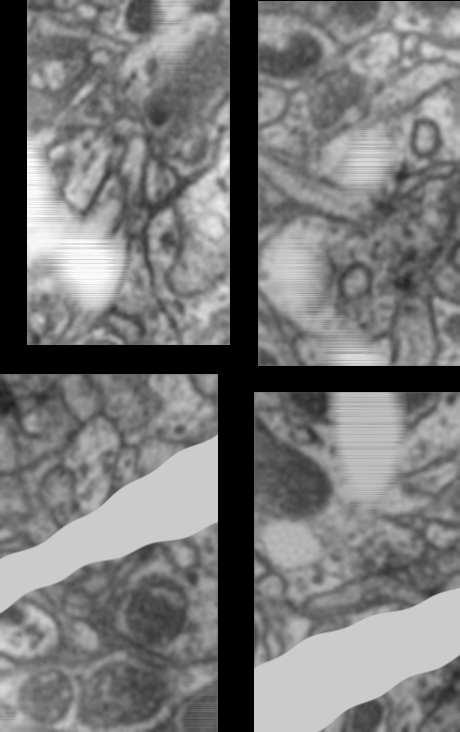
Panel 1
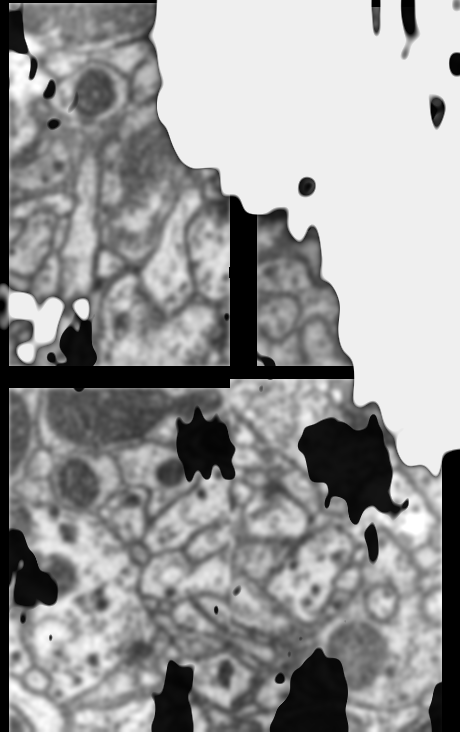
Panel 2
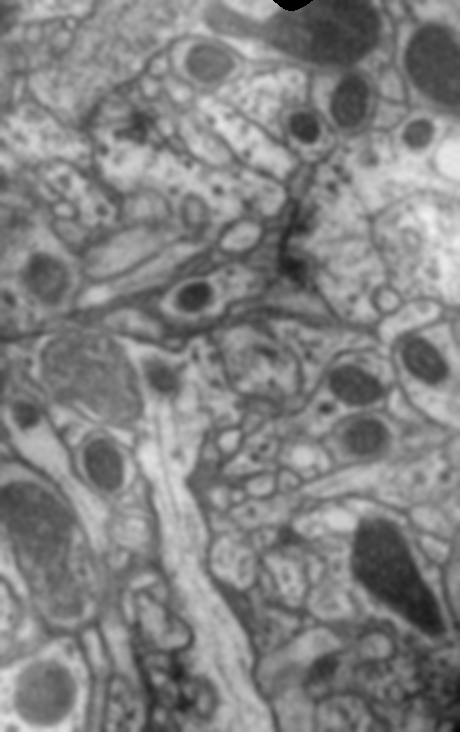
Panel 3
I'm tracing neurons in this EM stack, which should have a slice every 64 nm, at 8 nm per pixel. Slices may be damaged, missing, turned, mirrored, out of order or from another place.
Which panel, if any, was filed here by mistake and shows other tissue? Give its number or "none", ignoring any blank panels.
none

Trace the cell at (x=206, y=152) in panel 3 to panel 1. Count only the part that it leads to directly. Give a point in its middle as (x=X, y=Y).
(x=434, y=480)

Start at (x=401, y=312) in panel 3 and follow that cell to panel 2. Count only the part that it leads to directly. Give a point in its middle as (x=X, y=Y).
(x=47, y=719)

